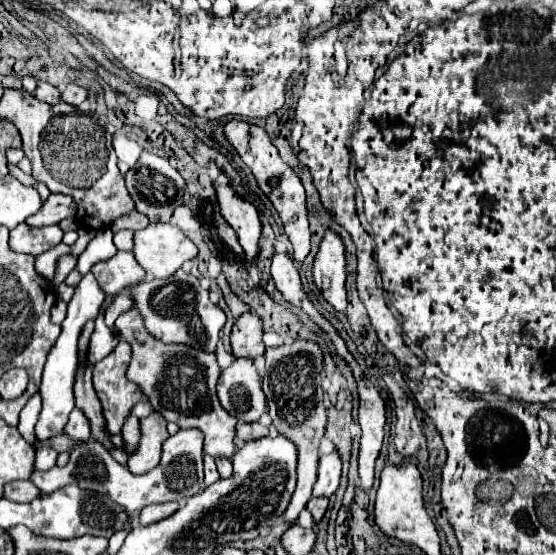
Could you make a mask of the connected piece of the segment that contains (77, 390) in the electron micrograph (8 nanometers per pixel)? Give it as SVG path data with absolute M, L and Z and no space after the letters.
M90 319L84 325L84 331L80 333L80 351L78 351L78 373L76 373L76 383L74 383L74 399L76 407L84 409L84 415L90 421L92 427L92 437L100 441L106 449L112 447L110 435L104 431L104 417L102 417L102 407L100 401L94 393L92 387L92 365L86 363L86 353L88 353L88 341L94 329L94 321Z

